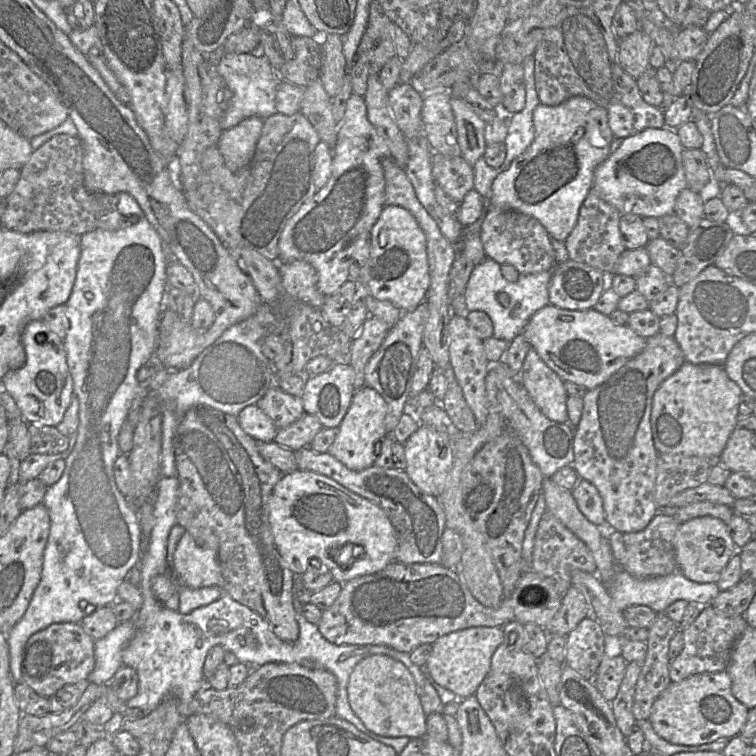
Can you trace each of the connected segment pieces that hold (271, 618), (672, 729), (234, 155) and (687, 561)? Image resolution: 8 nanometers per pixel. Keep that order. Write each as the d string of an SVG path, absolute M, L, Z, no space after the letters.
M195 405L189 408L180 421L174 438L174 455L179 480L179 493L175 509L177 523L188 531L197 544L204 548L217 549L218 562L224 580L223 590L233 599L249 607L261 615L270 625L274 634L286 642L295 642L299 637L299 625L296 620L296 612L293 605L295 591L295 574L288 568L275 544L274 536L269 522L269 499L277 482L282 478L283 473L266 461L257 449L257 441L249 436L240 427L238 418L206 405Z
M727 671L699 673L670 685L655 700L648 718L654 731L666 741L678 745L701 745L720 738L732 738L740 734L749 709L738 701L731 690L732 681Z
M252 116L223 130L217 148L230 170L243 169L251 162L263 123L264 119Z
M711 516L693 518L680 524L674 536L674 545L678 570L696 583L717 583L723 569L739 549L730 536L727 524Z

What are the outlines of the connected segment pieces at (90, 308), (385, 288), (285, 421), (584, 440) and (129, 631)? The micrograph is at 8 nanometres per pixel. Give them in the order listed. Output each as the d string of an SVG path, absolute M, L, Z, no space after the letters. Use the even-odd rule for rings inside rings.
M121 192L117 194L117 196L117 208L123 216L122 225L113 231L96 229L81 235L81 252L77 266L76 279L71 295L65 303L66 316L69 320L70 327L63 342L66 351L67 365L74 383L73 395L76 396L79 402L78 433L75 446L70 455L65 459L65 469L61 478L55 484L47 487L42 502L48 510L51 525L50 534L44 550L41 580L32 595L25 614L7 633L10 650L10 672L14 683L22 681L22 653L28 639L33 634L47 628L53 623L80 623L86 615L92 613L96 608L112 605L118 599L118 587L124 581L125 575L131 568L138 565L141 558L141 527L139 524L138 511L133 507L130 500L118 490L113 475L113 466L116 459L121 454L118 436L123 423L127 420L132 401L136 396L145 397L148 393L146 384L141 384L137 380L137 372L155 357L158 341L159 318L165 307L166 292L168 290L166 275L167 255L165 245L160 238L160 235L147 220L143 210L134 197L127 192Z
M385 205L378 220L372 227L370 257L362 268L357 283L362 287L362 292L365 294L381 301L389 301L402 312L415 309L425 300L430 287L427 241L417 220L407 209L398 205ZM382 229L389 231L389 239L384 247L379 245L379 235Z
M277 385L271 387L256 403L278 428L285 428L304 414L302 398L284 392Z
M662 332L646 338L645 348L629 359L605 382L588 389L583 396L581 419L574 432L573 466L580 479L595 485L603 501L607 530L638 532L647 527L657 514L654 487L658 452L654 446L651 428L651 409L655 391L669 376L685 362L681 347L674 336Z
M136 620L121 622L105 637L94 642L95 666L87 682L109 684L123 665L122 652L136 632Z

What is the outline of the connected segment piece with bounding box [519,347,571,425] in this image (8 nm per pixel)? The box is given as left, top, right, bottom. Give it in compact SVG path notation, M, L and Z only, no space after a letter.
M532 347L528 350L519 380L531 399L549 419L569 425L565 381L554 372Z

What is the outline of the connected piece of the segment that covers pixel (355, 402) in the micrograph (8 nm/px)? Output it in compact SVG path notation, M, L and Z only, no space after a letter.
M364 385L355 391L350 407L337 428L336 438L328 453L353 471L360 471L374 465L375 445L388 434L385 427L387 404L383 397L373 388Z

